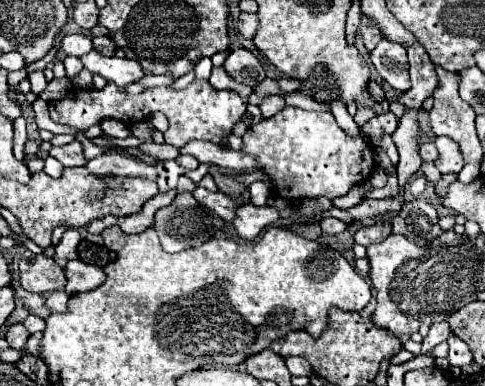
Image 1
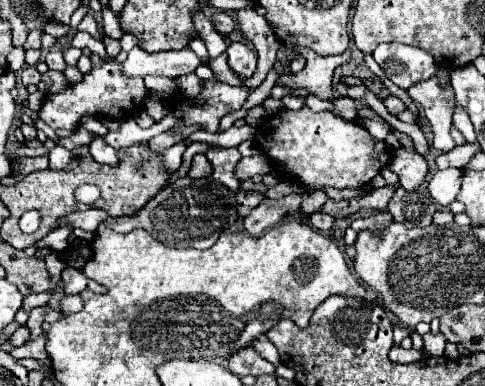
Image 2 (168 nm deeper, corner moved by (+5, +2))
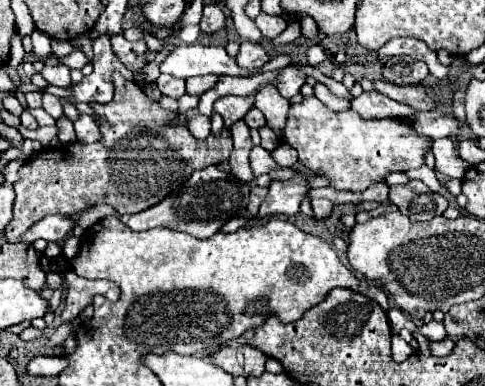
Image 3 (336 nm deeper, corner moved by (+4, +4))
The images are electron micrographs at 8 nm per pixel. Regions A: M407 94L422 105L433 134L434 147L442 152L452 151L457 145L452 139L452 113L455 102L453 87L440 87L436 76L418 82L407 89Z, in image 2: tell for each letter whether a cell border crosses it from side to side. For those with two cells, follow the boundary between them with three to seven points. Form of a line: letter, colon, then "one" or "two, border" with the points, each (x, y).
A: one

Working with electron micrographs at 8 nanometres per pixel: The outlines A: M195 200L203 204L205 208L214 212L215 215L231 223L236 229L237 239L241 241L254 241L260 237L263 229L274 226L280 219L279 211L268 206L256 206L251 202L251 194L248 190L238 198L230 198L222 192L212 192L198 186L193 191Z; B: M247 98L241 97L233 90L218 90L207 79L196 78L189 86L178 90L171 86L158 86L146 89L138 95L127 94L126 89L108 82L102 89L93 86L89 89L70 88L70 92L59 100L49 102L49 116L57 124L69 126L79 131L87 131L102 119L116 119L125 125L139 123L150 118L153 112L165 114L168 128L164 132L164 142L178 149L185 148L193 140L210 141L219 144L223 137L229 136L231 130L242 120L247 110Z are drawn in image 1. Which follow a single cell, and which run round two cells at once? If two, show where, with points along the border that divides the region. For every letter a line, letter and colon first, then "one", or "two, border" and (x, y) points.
A: two, border (249, 203), (242, 203), (236, 209), (231, 222)
B: one

